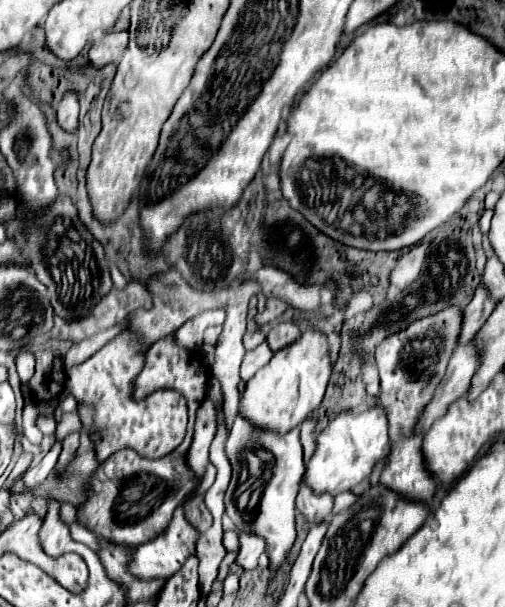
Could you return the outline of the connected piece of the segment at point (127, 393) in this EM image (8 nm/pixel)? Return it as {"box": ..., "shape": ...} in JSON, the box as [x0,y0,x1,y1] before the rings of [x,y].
{"box":[66,332,188,464],"shape":[[[120,332],[88,362],[68,372],[66,386],[70,388],[78,404],[88,404],[94,408],[94,424],[90,436],[100,436],[100,440],[94,446],[96,462],[100,464],[124,448],[130,448],[134,452],[154,452],[154,458],[160,458],[178,448],[186,436],[188,408],[186,398],[180,392],[162,390],[152,392],[142,400],[132,398],[134,380],[144,368],[146,360],[146,348],[140,346],[140,342],[142,340],[136,332]]]}

